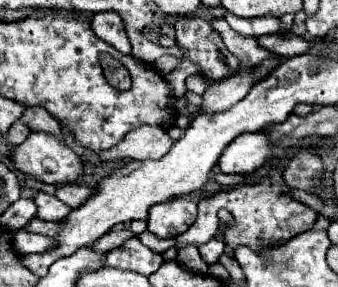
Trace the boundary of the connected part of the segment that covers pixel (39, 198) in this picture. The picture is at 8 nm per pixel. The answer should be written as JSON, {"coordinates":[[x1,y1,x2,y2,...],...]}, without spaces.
{"coordinates":[[39,191,33,197,33,201,37,205,37,215,35,217,39,217,43,221,63,221,71,211,71,207,61,203,55,195,47,195,43,191]]}

